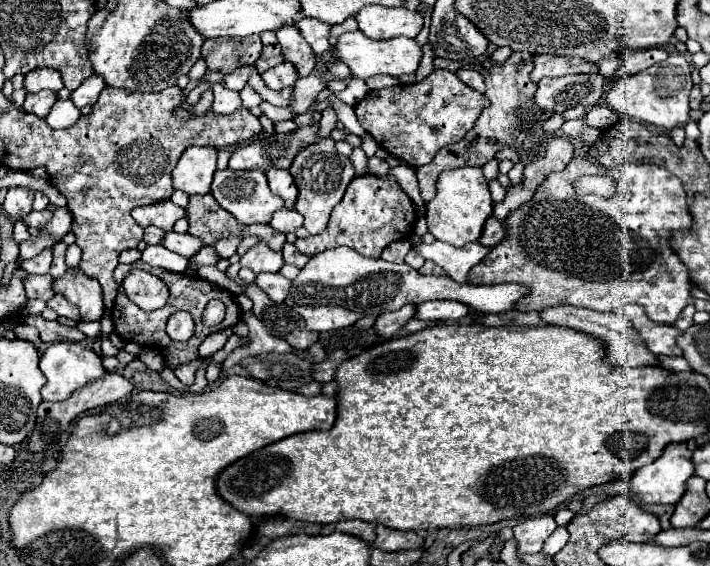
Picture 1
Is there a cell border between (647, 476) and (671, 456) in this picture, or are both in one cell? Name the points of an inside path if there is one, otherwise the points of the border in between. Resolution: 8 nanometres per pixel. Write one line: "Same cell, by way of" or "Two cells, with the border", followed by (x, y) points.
Same cell, by way of (653, 482)

